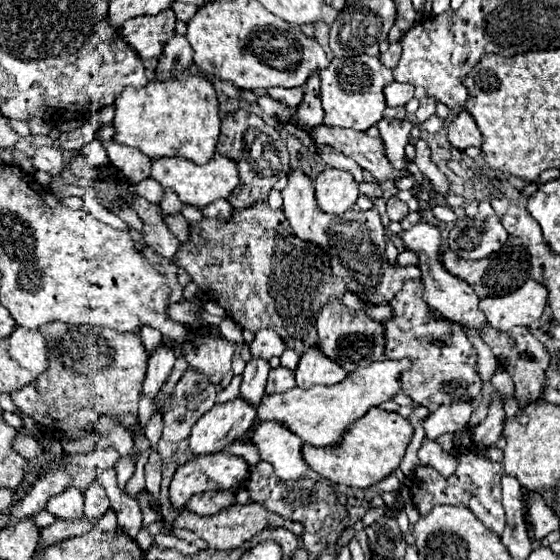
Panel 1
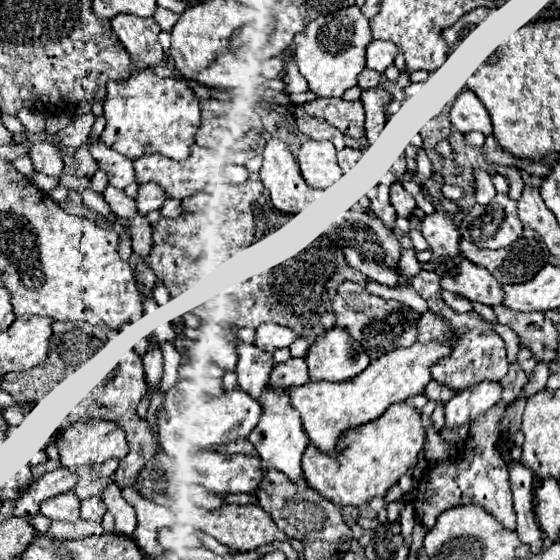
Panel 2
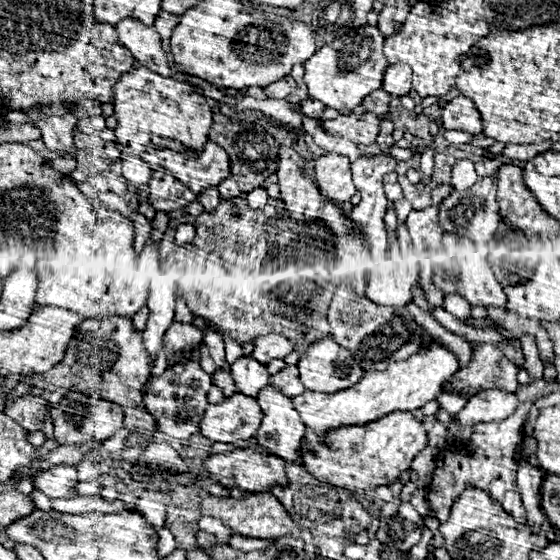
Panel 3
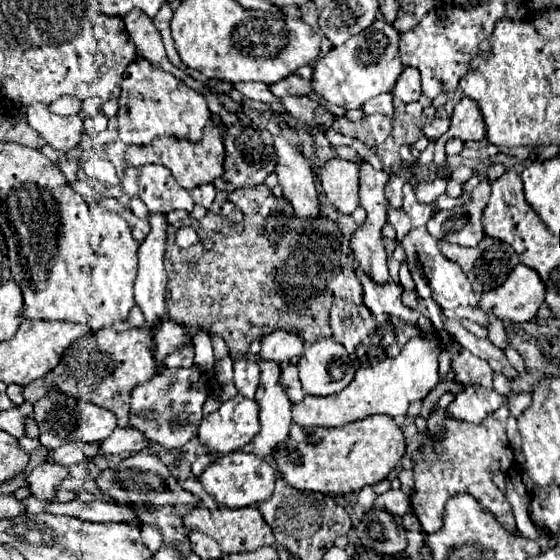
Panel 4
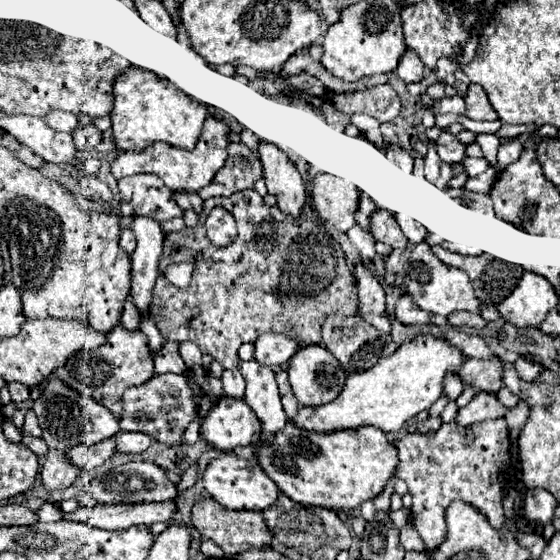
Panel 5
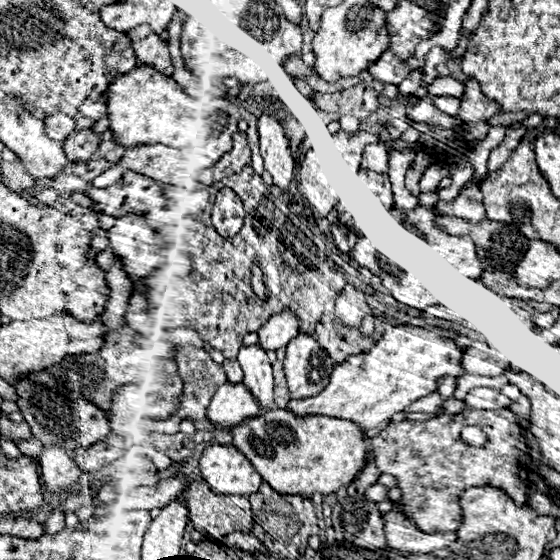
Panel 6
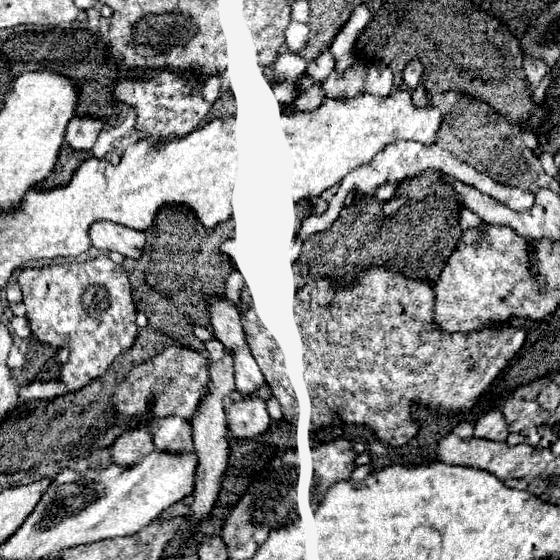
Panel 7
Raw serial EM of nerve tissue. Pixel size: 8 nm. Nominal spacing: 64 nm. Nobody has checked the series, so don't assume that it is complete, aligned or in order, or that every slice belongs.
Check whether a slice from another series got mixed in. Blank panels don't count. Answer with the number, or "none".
7

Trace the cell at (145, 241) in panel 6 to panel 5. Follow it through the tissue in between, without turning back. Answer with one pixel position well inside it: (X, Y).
(145, 263)

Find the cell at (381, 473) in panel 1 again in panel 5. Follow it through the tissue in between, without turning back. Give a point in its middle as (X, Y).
(338, 471)

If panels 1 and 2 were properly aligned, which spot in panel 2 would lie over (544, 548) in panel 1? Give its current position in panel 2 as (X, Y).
(559, 545)

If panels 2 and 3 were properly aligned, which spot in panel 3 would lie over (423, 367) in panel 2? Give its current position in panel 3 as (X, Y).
(422, 381)

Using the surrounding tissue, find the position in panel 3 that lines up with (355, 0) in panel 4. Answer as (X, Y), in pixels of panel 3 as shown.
(344, 0)

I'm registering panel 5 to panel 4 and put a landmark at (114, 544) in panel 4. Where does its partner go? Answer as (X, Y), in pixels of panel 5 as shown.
(120, 548)

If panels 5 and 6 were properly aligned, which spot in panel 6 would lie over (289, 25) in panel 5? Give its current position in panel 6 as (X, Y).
(282, 30)

